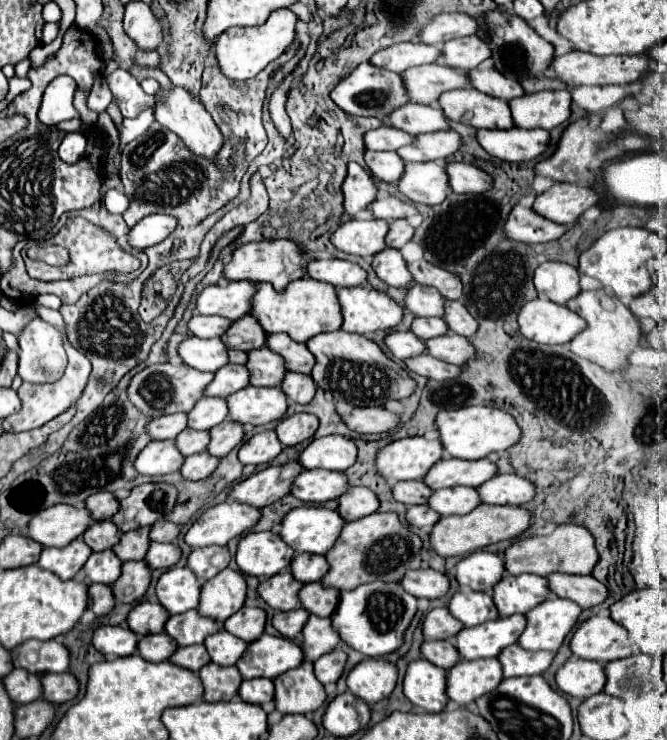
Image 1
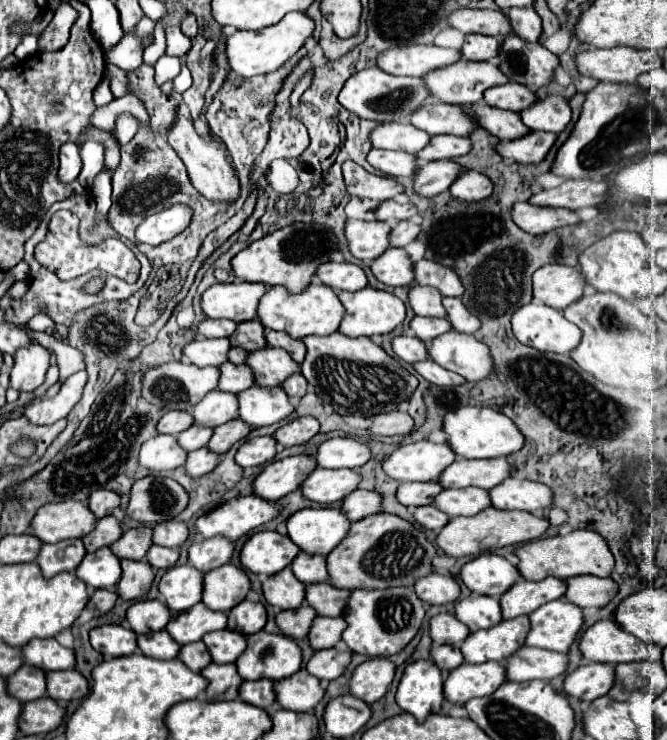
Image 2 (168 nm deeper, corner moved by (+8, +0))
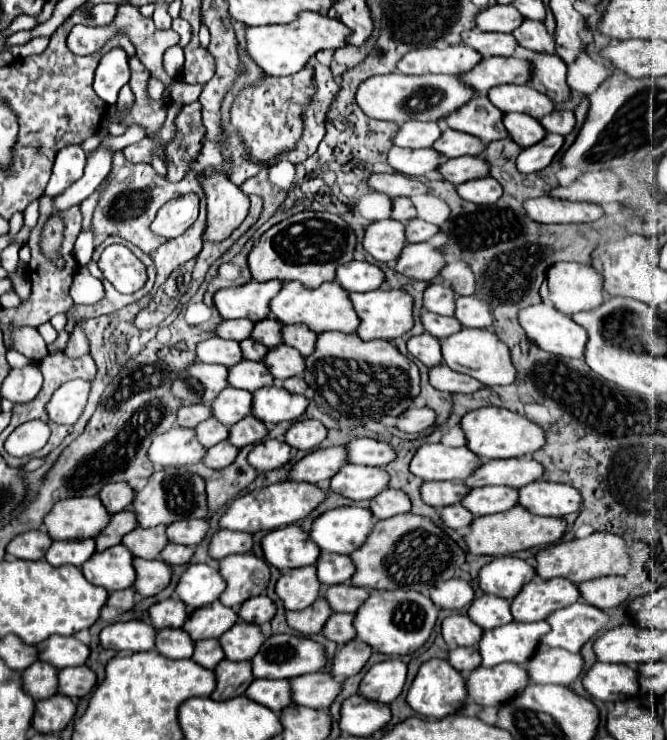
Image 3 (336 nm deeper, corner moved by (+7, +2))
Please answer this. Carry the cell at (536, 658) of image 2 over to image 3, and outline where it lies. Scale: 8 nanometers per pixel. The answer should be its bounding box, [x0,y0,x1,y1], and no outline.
[525,648,583,686]

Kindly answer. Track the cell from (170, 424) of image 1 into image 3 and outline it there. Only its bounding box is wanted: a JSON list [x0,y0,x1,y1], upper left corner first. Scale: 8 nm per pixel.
[177,404,211,428]

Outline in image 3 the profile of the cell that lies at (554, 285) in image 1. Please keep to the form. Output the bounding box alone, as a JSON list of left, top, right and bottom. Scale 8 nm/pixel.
[547,262,603,314]

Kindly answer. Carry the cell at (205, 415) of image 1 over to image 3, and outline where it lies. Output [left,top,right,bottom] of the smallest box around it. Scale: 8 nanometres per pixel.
[209,386,253,426]

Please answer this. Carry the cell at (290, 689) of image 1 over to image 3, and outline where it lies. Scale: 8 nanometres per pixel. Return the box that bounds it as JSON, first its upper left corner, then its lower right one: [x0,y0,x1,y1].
[289,672,341,708]

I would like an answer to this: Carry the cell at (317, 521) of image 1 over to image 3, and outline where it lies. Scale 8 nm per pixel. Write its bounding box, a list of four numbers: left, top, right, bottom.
[309,508,373,554]

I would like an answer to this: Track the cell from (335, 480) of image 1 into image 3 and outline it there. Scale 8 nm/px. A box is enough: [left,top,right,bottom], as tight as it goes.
[329,464,387,500]

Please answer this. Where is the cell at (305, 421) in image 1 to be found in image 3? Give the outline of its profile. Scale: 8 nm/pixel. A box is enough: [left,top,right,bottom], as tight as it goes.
[285,420,327,452]

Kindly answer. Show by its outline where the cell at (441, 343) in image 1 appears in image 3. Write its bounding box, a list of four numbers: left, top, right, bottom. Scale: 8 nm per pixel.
[441,328,515,386]

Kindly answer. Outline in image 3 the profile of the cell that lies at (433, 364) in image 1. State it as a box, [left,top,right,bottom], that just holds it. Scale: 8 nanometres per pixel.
[429,364,483,394]

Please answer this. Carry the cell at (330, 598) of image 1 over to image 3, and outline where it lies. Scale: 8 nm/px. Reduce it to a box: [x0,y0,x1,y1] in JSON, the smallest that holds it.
[323,584,367,612]

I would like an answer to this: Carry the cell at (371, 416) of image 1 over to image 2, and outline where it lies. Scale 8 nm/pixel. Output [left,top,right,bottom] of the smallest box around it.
[370,410,414,436]

